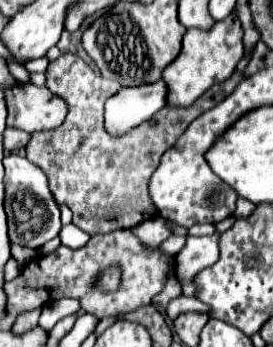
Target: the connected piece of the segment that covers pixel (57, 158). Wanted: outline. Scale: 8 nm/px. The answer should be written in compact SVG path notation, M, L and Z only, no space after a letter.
M62 54L58 60L50 62L48 72L46 72L46 88L52 90L58 98L64 98L64 102L68 104L68 114L64 118L64 122L56 128L56 130L44 130L44 132L36 132L32 134L30 144L26 146L26 158L32 160L34 164L38 164L46 176L48 176L48 186L56 198L58 206L68 206L74 214L74 224L78 228L82 228L88 234L106 234L112 230L120 230L120 228L132 228L136 224L140 224L142 220L148 220L154 216L156 208L148 196L148 182L152 172L158 168L160 156L174 146L174 142L180 138L180 134L188 128L188 124L198 118L202 112L214 108L216 104L220 104L228 94L234 92L234 88L240 84L242 80L242 72L232 74L232 78L228 78L228 82L220 84L220 86L212 86L212 90L206 90L190 108L170 108L164 106L160 112L156 112L150 120L142 122L140 126L132 128L128 134L124 136L110 136L108 130L104 130L104 102L108 96L112 96L114 92L120 90L118 82L106 80L102 76L96 76L92 72L92 68L78 58L76 54Z

